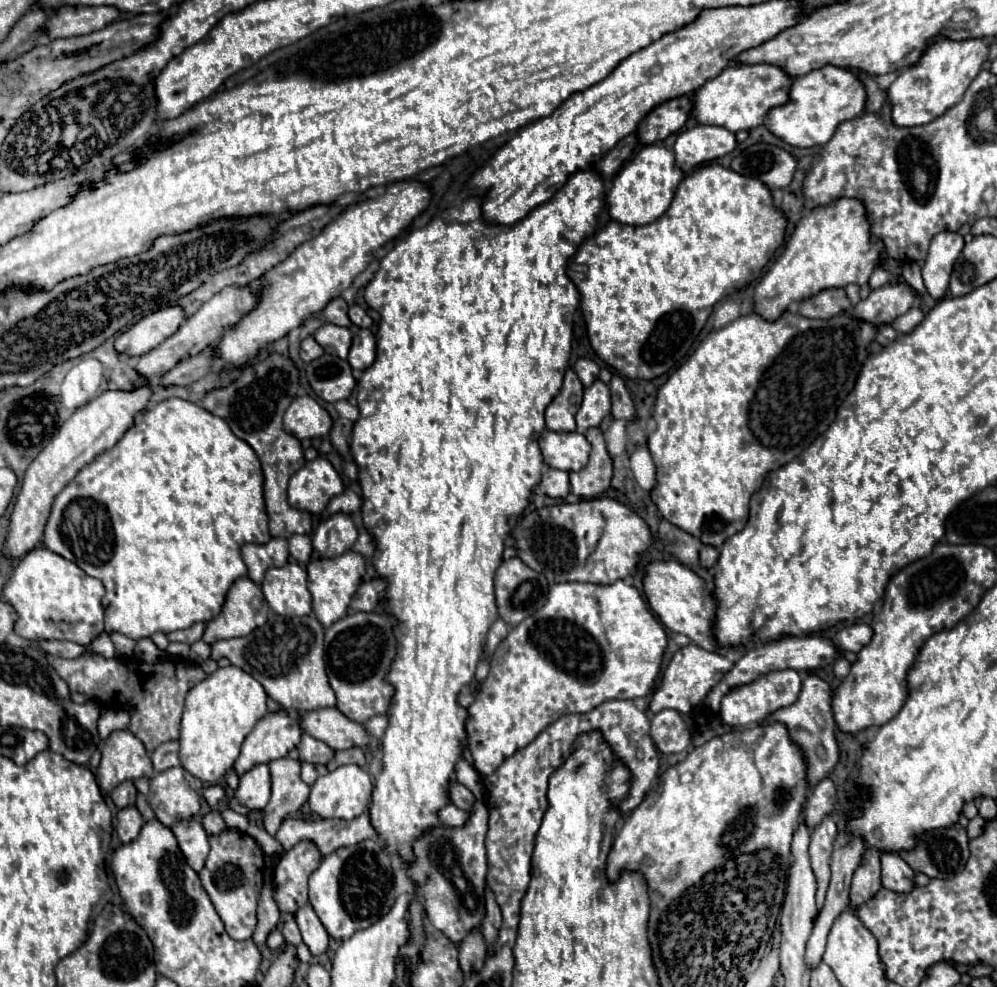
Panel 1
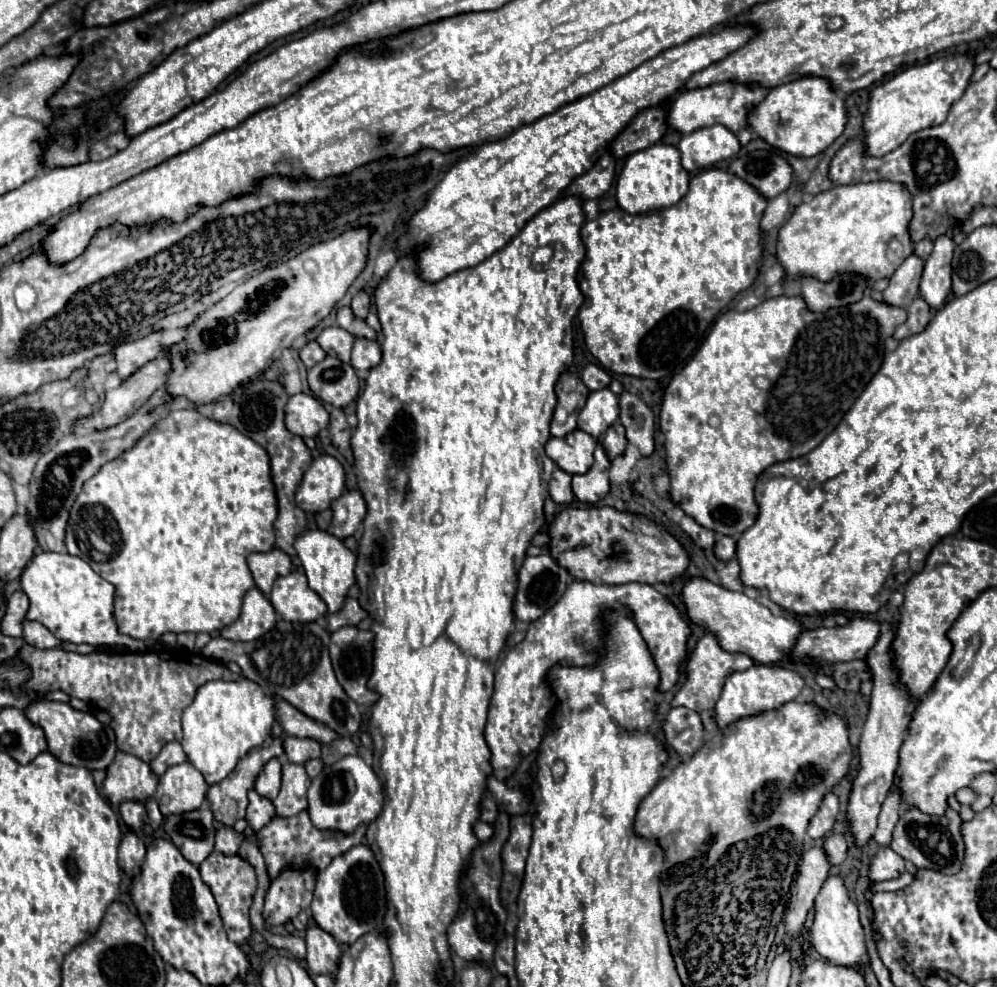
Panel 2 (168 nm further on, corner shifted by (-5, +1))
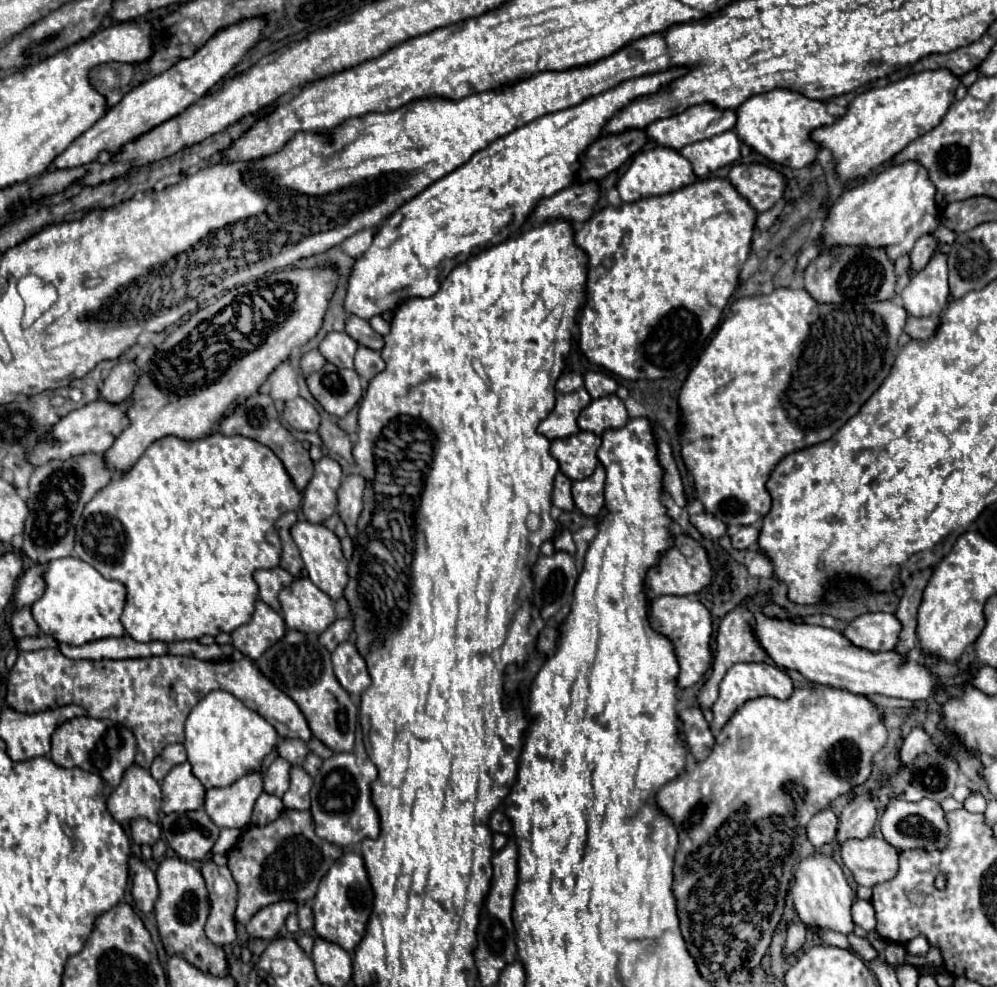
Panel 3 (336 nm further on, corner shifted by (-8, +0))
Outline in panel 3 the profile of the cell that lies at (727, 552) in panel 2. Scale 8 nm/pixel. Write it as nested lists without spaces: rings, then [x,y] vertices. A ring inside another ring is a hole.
[[[741,526],[737,534],[731,536],[731,544],[735,550],[745,550],[757,542],[759,530],[755,526]]]

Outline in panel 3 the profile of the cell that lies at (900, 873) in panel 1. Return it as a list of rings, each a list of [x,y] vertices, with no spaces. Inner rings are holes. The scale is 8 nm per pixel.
[[[883,838],[843,842],[843,862],[859,886],[875,886],[891,880],[899,870],[899,852]]]

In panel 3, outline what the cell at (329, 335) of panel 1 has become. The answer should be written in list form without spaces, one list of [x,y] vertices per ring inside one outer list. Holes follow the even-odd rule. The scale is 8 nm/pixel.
[[[329,332],[325,340],[319,344],[319,352],[327,358],[327,362],[339,368],[353,368],[353,354],[357,350],[357,342],[345,332]]]

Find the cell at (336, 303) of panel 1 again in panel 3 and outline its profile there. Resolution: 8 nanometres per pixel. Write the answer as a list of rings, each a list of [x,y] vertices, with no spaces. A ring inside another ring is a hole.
[[[349,316],[345,322],[345,332],[355,338],[361,346],[373,348],[373,350],[381,350],[383,348],[383,338],[381,334],[377,334],[367,320],[359,318],[359,316]]]

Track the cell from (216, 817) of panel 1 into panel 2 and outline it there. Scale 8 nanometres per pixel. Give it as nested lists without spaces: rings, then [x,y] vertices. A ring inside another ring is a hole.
[[[222,827],[218,833],[216,833],[216,845],[214,849],[222,855],[234,855],[240,847],[240,841],[242,841],[242,833],[236,833],[234,829],[230,827]]]

